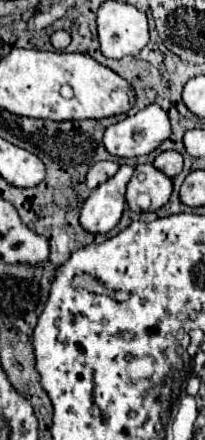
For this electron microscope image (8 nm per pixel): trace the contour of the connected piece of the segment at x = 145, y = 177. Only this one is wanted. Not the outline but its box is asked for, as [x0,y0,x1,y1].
[125,164,173,212]

